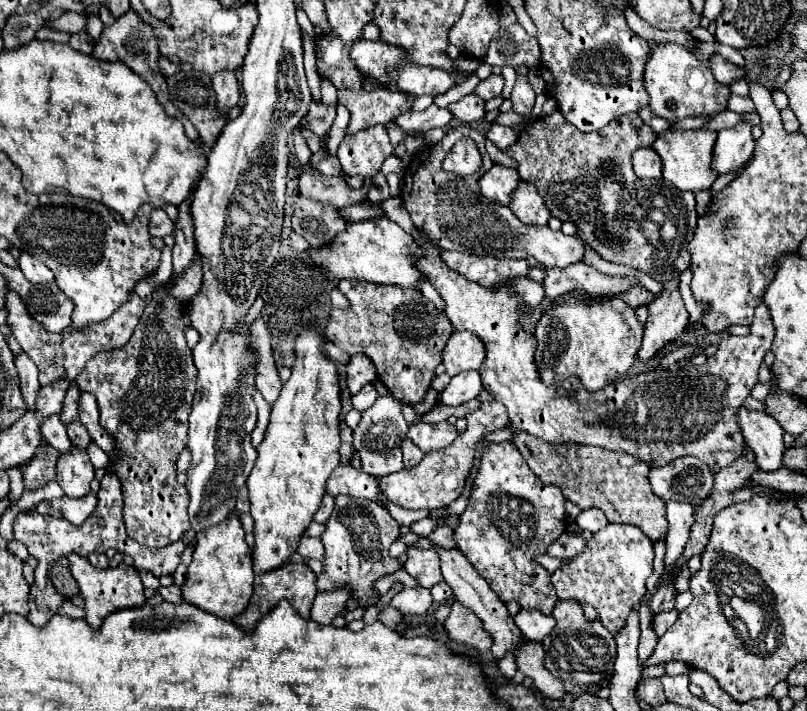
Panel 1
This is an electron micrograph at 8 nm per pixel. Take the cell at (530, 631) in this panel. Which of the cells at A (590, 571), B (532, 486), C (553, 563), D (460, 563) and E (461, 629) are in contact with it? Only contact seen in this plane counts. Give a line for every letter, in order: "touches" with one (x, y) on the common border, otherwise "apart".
A: apart
B: touches (537, 609)
C: apart
D: touches (517, 626)
E: apart

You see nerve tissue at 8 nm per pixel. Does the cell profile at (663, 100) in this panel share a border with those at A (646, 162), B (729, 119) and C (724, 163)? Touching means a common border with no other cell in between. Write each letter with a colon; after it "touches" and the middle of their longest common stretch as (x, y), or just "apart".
A: apart
B: touches (719, 112)
C: apart

